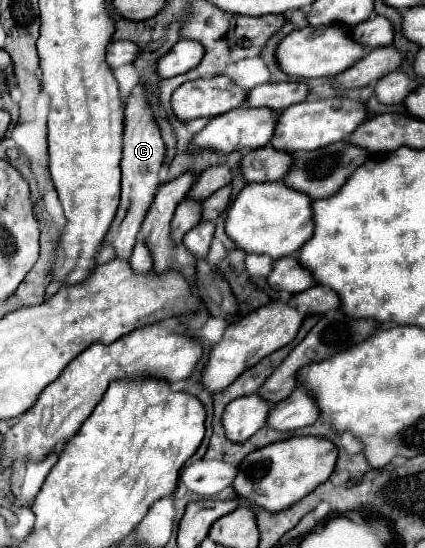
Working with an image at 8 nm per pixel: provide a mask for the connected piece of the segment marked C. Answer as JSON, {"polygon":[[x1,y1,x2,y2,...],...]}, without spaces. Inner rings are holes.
{"polygon":[[140,81,132,89,132,93,126,101,122,163,120,163,120,167,122,167,122,197,120,197,118,213,116,213,112,227,108,231,108,237,104,241,104,247,100,249,100,253,96,257,98,265,106,263,114,257,122,257,122,259,130,257,134,243,136,243,136,235,140,231,140,225,144,223,144,213,148,213,148,205,152,205,154,195,158,191,158,185,160,185,158,173,160,173,160,167,164,165,164,157,166,157,166,145,160,135,160,127,154,119,154,113,150,109,150,103,146,99,146,87]]}

